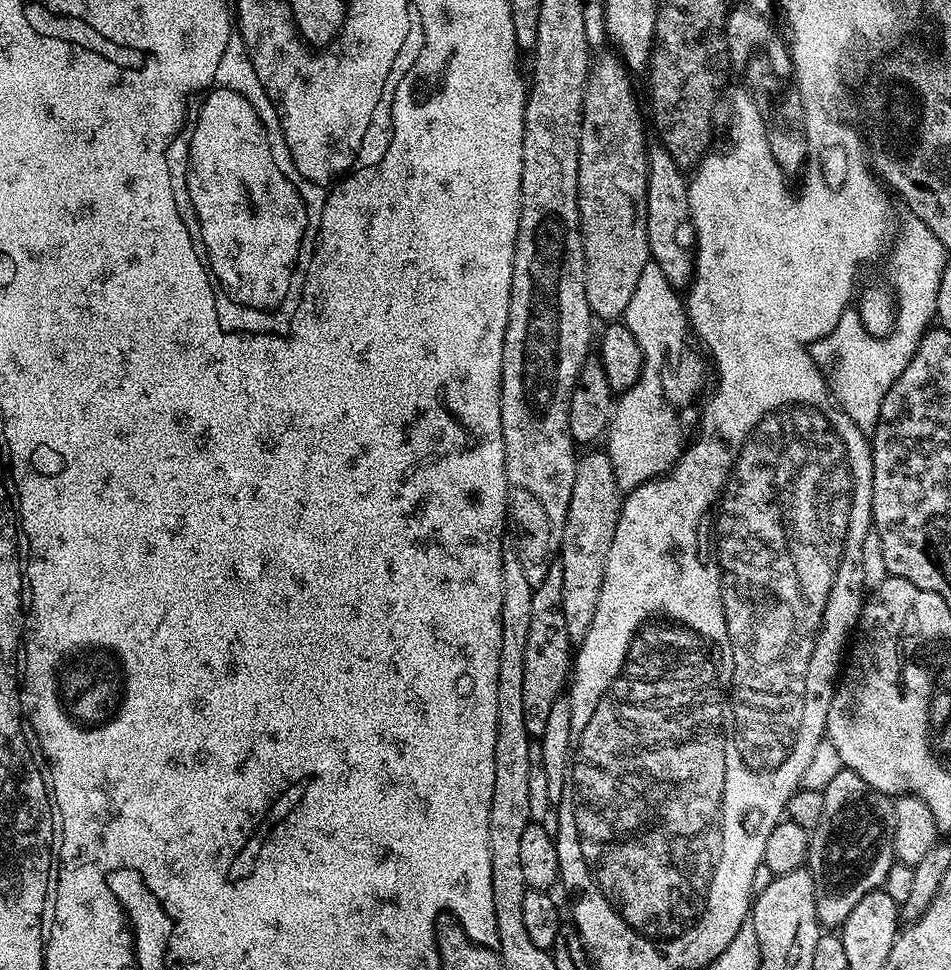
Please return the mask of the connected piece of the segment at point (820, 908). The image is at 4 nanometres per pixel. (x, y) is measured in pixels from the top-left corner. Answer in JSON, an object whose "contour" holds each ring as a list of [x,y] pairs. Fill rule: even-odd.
{"contour":[[[848,768],[826,786],[822,822],[811,833],[806,867],[814,878],[816,917],[828,930],[839,929],[866,894],[883,889],[894,854],[894,800],[882,794]]]}

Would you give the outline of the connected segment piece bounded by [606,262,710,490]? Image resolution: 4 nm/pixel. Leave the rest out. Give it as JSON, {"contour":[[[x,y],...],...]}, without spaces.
{"contour":[[[649,262],[644,267],[622,322],[641,348],[644,365],[634,386],[615,401],[612,422],[606,433],[606,451],[614,466],[618,486],[631,490],[670,472],[680,461],[690,429],[698,420],[697,409],[692,407],[704,383],[707,380],[709,383],[710,372],[708,376],[704,369],[705,357],[692,341],[694,333],[681,293],[668,283],[666,274],[662,274],[662,266]]]}

